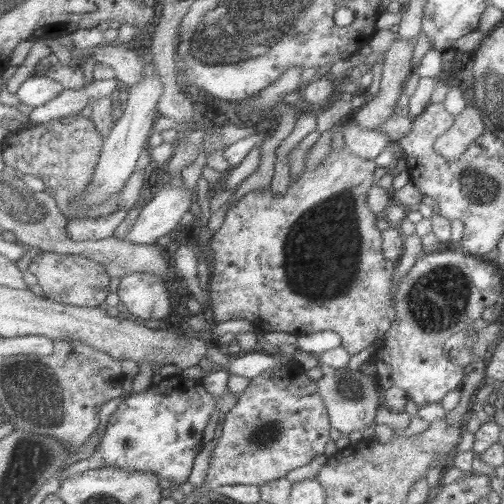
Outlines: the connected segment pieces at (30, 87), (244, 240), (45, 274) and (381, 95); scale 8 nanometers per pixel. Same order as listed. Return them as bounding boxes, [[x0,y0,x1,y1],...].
[[17,76,65,108],[207,146,396,355],[29,252,111,308],[351,36,417,129]]

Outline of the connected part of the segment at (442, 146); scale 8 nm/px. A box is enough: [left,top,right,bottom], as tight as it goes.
[436,104,486,162]

